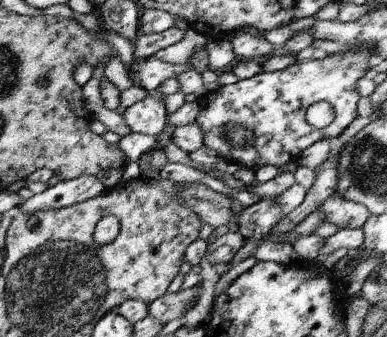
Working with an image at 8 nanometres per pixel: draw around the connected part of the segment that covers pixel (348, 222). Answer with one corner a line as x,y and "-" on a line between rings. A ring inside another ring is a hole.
337,192
319,203
314,212
322,213
324,220
335,224
338,230
362,229
371,215
366,206
344,199

